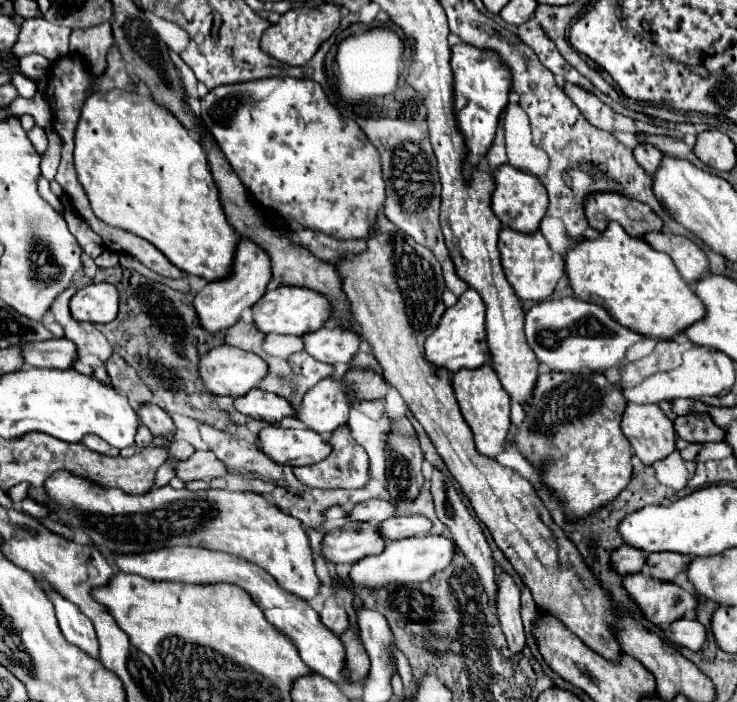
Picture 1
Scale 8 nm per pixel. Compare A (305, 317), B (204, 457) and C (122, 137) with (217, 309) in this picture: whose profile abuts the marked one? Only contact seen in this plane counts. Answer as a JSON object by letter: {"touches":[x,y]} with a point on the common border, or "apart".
{"A":{"touches":[258,300]},"B":"apart","C":{"touches":[232,265]}}

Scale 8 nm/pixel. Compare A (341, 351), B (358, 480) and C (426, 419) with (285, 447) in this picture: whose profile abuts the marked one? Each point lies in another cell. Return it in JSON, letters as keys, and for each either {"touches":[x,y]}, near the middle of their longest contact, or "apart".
{"A":"apart","B":{"touches":[320,460]},"C":"apart"}

